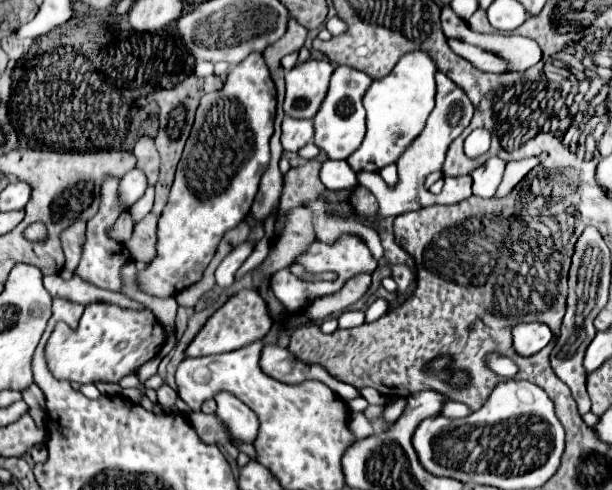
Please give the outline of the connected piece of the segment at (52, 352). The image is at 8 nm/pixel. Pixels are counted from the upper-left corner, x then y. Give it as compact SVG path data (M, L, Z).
M98 302L86 306L76 330L70 330L64 322L55 326L46 344L46 360L50 372L60 380L74 380L78 384L94 380L118 382L122 376L134 374L144 362L154 358L164 342L164 328L150 310L134 312Z

